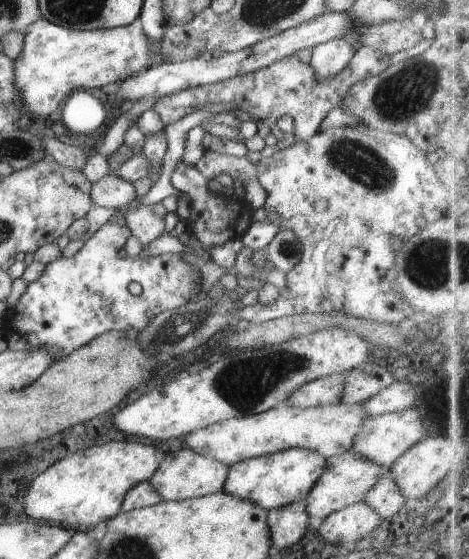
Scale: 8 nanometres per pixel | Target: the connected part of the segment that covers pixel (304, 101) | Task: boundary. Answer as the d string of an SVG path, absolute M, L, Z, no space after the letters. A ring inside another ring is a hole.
M360 46L352 54L348 64L334 74L334 78L328 80L314 80L312 68L298 60L296 54L290 54L285 58L272 62L269 66L237 75L233 78L222 80L212 84L188 87L172 94L156 97L151 110L160 116L160 120L166 126L177 122L182 116L200 109L202 104L224 103L230 107L237 117L251 122L266 123L276 140L280 141L287 134L282 133L276 125L280 118L292 119L292 134L295 141L308 140L313 136L328 112L335 108L345 93L358 81L376 76L389 65L390 55L373 50L368 46Z

